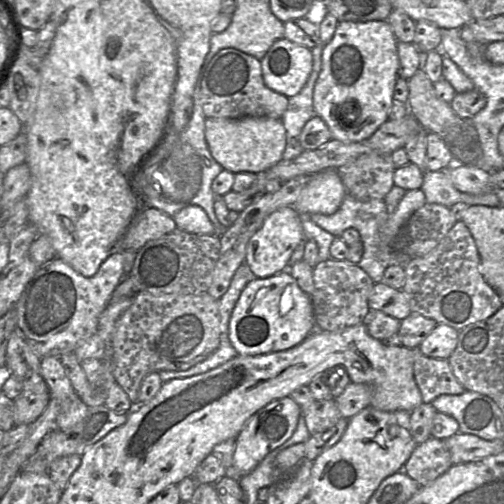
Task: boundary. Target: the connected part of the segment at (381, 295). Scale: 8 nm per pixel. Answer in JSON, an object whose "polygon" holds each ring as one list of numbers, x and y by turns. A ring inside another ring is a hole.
{"polygon":[[382,281,374,284,368,305,370,309,380,310,398,320,412,313,407,295,401,289,392,288]]}

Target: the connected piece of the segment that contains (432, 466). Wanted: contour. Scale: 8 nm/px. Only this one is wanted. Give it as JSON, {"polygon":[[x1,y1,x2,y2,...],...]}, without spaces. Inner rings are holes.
{"polygon":[[431,436,416,446,405,463,407,474,420,486,432,483,453,465,445,439]]}

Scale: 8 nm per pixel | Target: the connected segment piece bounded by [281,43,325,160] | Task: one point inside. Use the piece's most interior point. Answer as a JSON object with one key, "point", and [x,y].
{"point":[300,110]}

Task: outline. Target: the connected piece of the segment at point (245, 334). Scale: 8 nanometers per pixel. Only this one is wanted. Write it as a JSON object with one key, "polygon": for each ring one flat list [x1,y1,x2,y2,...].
{"polygon":[[282,271,267,278,253,278,245,286,229,320,229,340,238,355,255,356,291,349,303,342,315,327,311,296,299,287,290,273]]}

